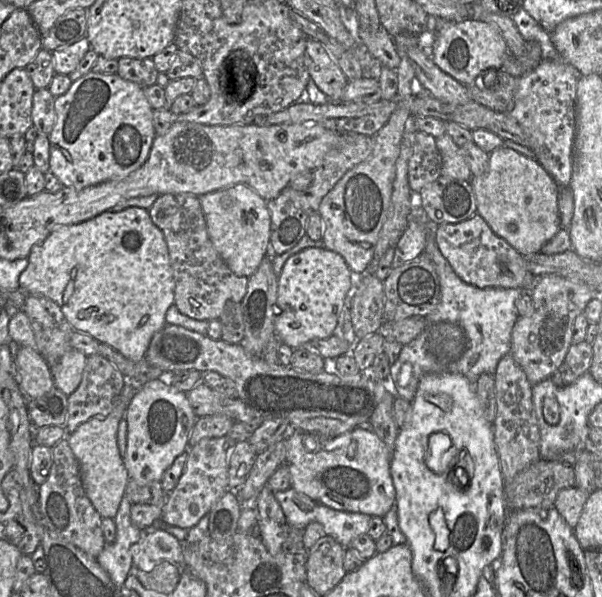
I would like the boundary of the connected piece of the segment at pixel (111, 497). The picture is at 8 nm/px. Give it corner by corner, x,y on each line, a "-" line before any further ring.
119,397
115,408
109,415
91,418
67,435
68,444
80,466
81,480
86,495
102,518
114,519
129,480
117,445
119,422
125,418
128,406
121,405

